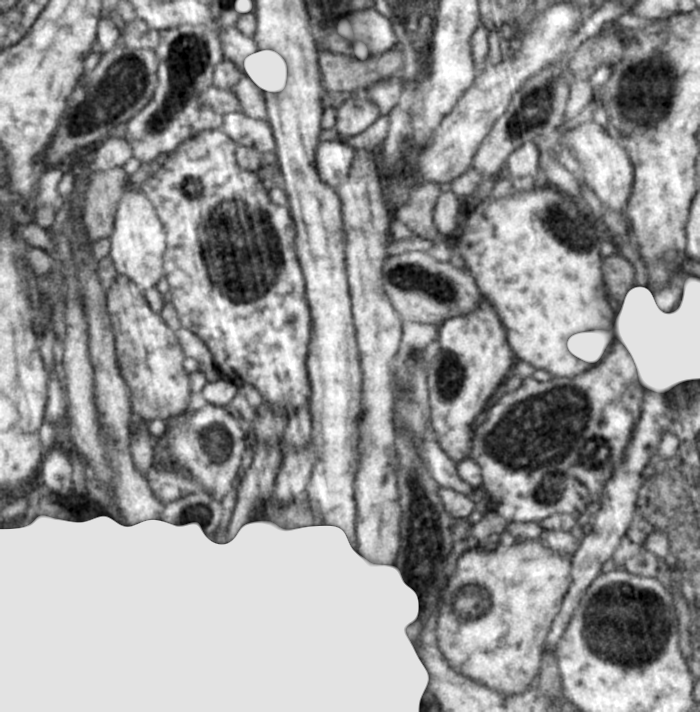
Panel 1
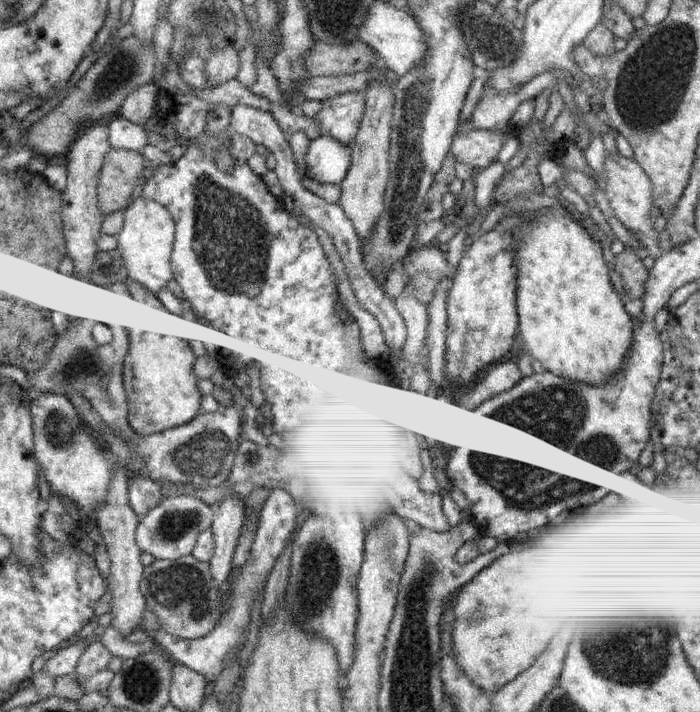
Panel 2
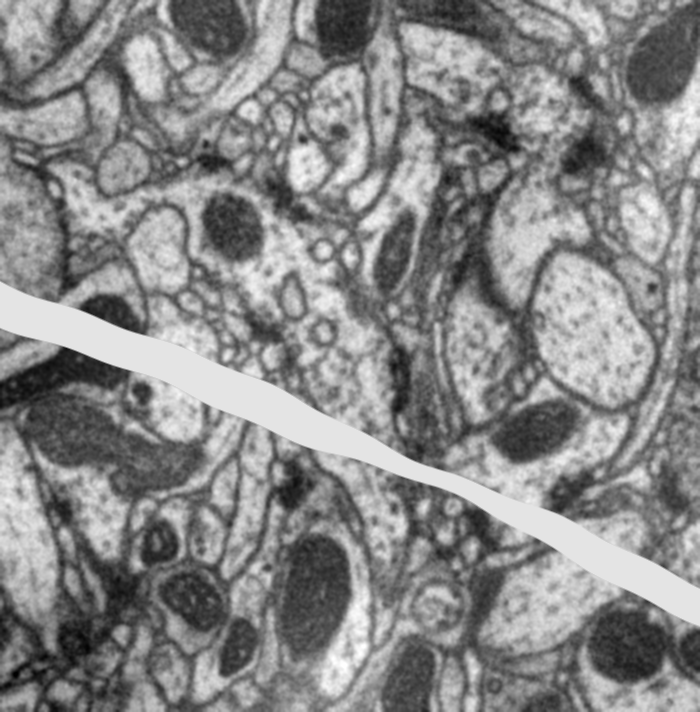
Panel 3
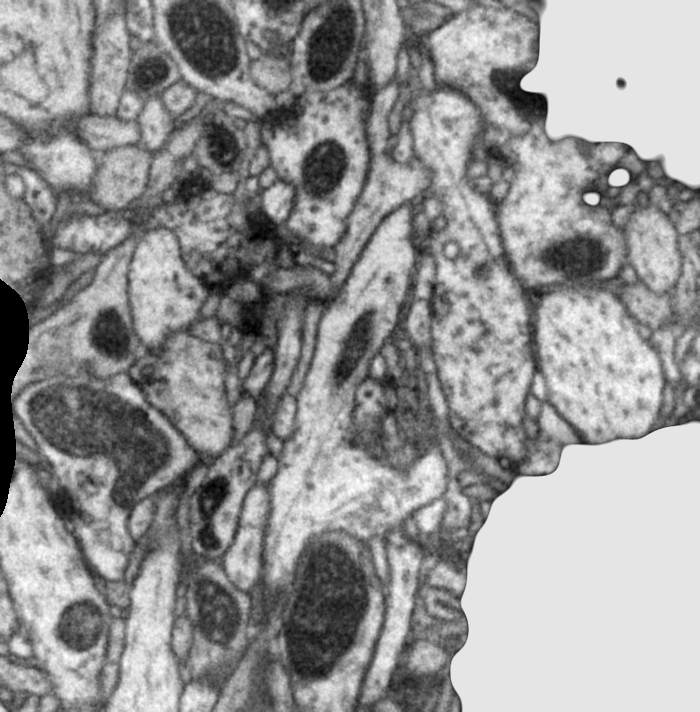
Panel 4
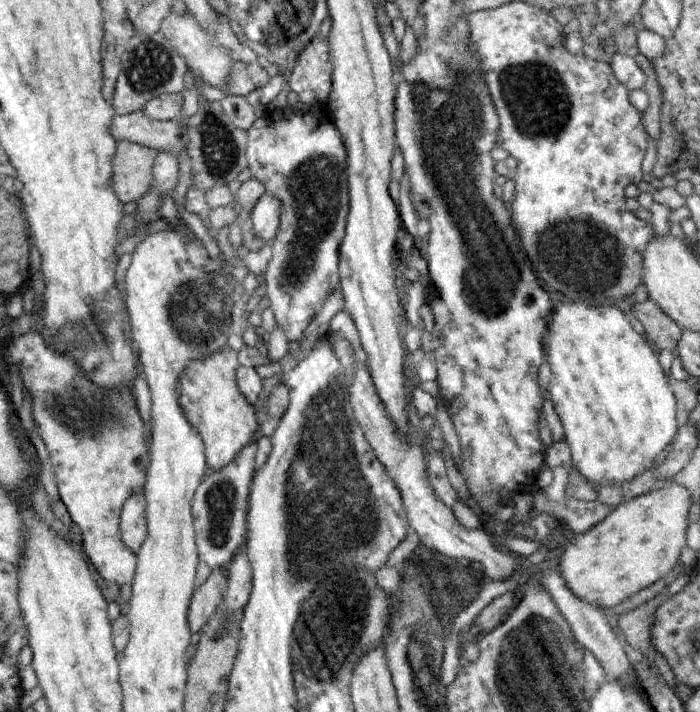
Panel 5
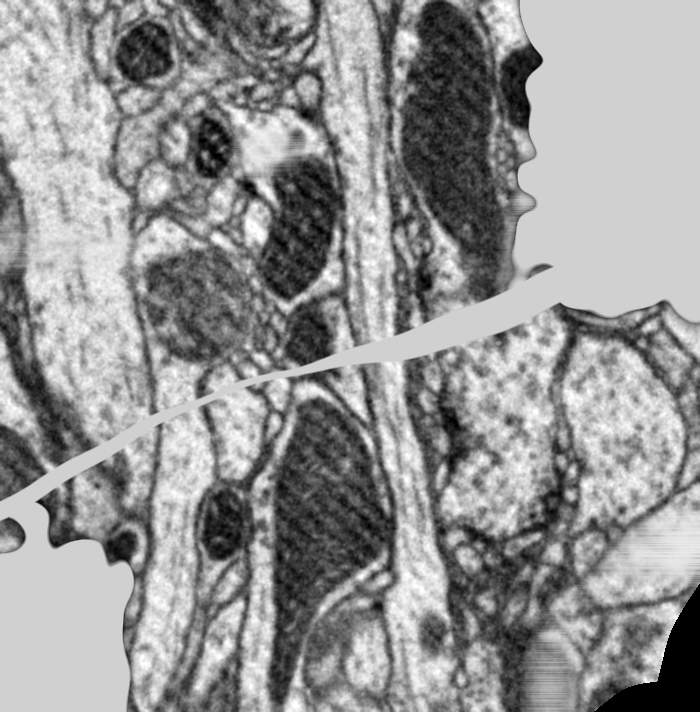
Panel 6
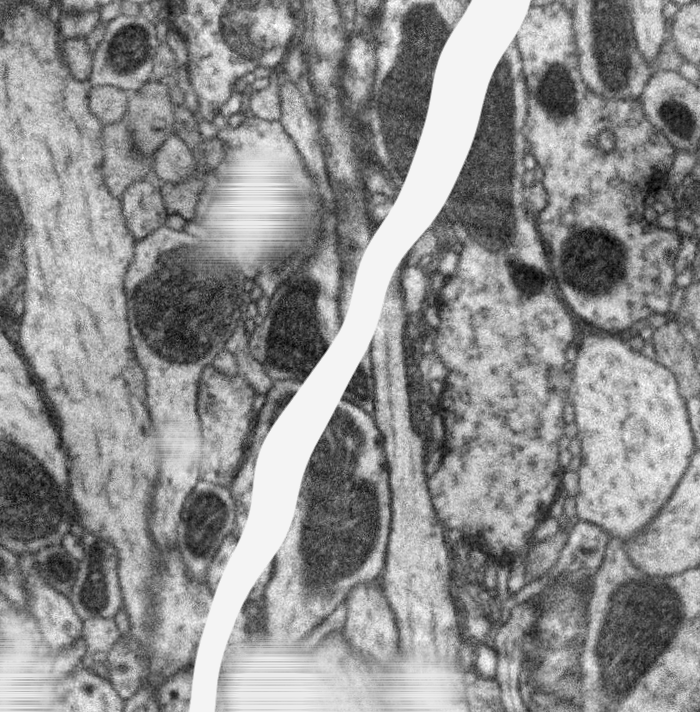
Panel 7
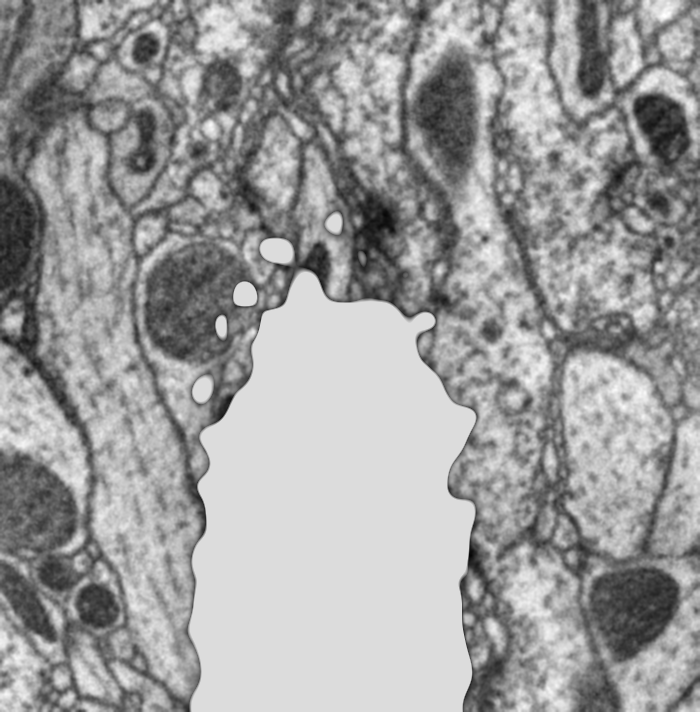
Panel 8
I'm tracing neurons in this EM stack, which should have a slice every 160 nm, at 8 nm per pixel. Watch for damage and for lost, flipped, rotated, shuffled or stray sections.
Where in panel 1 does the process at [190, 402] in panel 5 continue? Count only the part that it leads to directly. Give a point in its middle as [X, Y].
[149, 354]

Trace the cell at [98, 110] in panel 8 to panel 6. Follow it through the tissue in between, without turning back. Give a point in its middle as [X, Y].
[136, 101]

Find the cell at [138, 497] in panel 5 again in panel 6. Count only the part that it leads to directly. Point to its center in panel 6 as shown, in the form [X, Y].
[130, 549]

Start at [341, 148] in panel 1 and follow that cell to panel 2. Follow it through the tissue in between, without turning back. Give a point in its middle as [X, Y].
[328, 162]

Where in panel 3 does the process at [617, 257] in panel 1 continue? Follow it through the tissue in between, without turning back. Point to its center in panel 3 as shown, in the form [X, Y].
[646, 288]

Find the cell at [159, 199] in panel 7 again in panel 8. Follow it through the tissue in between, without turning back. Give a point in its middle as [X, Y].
[149, 231]

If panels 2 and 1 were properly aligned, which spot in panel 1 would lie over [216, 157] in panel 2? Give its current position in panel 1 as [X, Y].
[213, 167]

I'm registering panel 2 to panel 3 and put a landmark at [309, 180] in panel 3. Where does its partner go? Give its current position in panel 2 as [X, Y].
[303, 193]

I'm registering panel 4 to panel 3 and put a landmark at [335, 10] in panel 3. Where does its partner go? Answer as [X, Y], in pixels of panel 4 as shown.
[328, 25]

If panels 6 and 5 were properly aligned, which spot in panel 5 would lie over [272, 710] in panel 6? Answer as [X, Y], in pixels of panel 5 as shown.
[271, 708]

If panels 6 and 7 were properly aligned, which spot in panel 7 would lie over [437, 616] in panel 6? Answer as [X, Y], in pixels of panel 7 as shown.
[446, 609]

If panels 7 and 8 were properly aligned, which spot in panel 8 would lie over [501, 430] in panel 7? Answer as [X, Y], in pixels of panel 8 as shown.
[493, 427]

